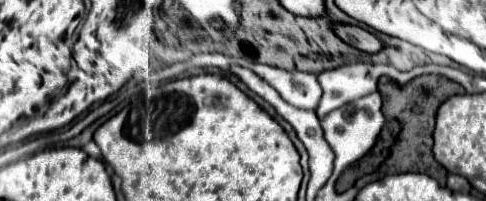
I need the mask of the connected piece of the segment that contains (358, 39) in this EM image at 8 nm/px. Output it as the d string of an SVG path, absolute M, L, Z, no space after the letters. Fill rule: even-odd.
M332 23L334 33L348 45L366 51L366 53L376 53L380 51L384 45L378 37L374 37L370 31L358 27L358 25L344 25L344 23Z

